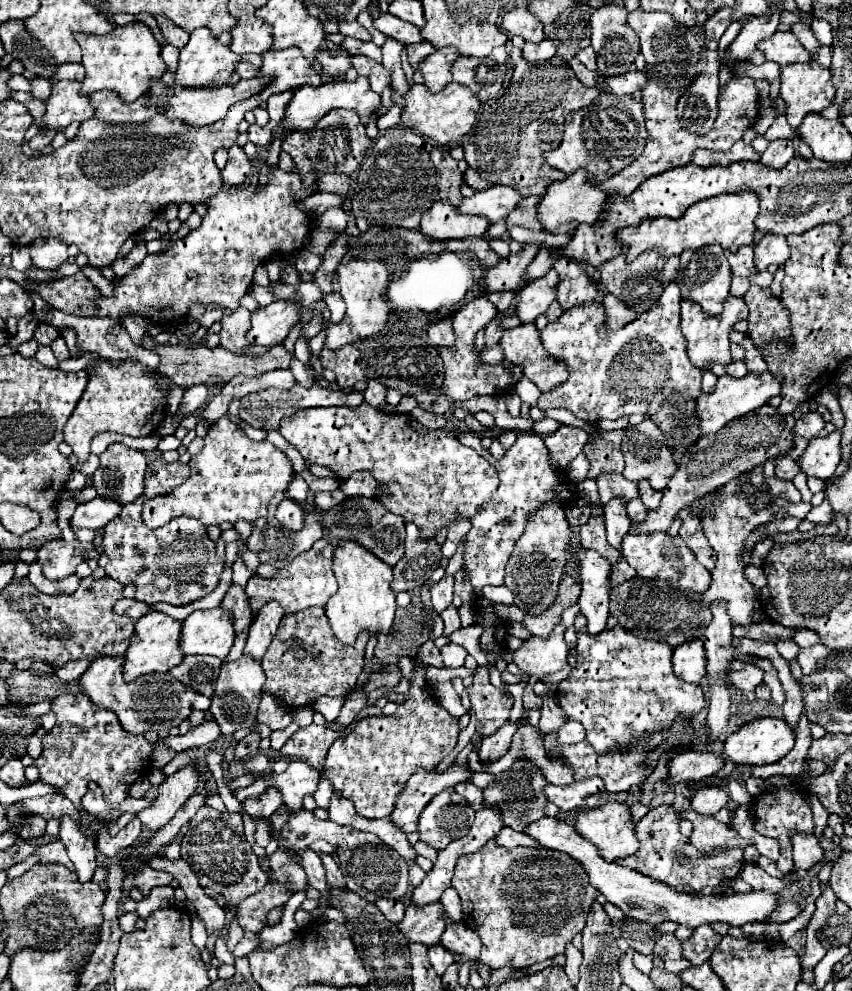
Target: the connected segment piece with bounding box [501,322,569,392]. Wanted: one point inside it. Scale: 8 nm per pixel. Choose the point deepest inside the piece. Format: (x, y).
(522, 345)

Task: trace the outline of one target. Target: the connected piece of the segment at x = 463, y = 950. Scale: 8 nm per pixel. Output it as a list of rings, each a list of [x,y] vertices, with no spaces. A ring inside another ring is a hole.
[[[447,918],[447,930],[441,938],[441,944],[455,954],[467,956],[473,962],[479,962],[479,952],[481,952],[481,940],[479,936],[475,936],[475,932],[471,932],[471,928],[467,928],[465,924],[453,924]]]

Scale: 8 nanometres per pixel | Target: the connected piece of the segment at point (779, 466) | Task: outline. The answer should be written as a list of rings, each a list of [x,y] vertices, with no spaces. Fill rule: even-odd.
[[[777,456],[775,460],[775,476],[783,480],[793,480],[799,474],[799,464],[789,456]]]

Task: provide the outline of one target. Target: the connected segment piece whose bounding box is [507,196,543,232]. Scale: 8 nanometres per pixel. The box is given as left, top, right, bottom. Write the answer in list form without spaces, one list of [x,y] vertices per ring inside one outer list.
[[[529,196],[527,200],[523,200],[509,216],[507,216],[507,226],[525,226],[529,230],[537,230],[541,232],[541,224],[539,224],[539,218],[535,216],[535,204],[539,202],[541,198],[539,196]]]

